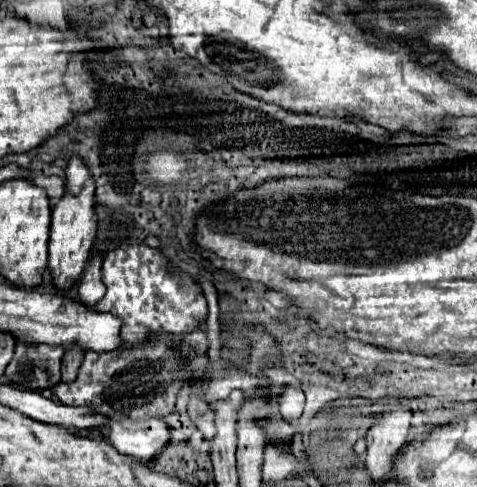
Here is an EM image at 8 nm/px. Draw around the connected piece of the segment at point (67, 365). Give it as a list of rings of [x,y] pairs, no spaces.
[[[71,346],[71,348],[65,350],[63,364],[61,364],[61,370],[63,370],[63,382],[75,380],[77,368],[79,368],[81,360],[83,360],[83,350],[81,350],[81,346]]]

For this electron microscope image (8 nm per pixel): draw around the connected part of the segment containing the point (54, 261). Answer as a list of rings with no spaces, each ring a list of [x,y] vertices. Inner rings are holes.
[[[71,158],[65,168],[65,194],[51,212],[51,240],[49,240],[49,268],[57,288],[69,288],[83,272],[97,232],[95,214],[95,182],[81,158]]]

